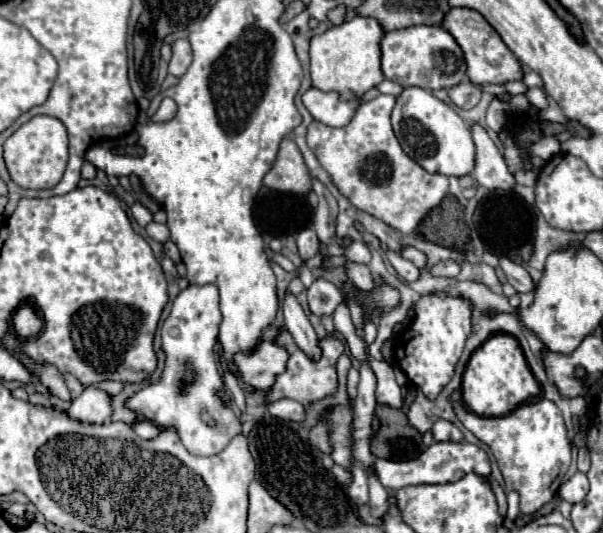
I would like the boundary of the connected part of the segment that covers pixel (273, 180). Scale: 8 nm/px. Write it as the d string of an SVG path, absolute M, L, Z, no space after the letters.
M285 138L279 146L277 160L269 174L263 178L263 184L277 192L291 194L309 194L311 192L311 176L303 162L303 156L297 144L291 138Z

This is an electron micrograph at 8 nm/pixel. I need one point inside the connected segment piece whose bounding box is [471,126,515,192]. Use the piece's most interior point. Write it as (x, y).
(491, 173)

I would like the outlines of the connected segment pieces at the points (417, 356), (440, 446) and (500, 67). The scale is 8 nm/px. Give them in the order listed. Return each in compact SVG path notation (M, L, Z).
M423 296L415 304L415 320L411 328L397 338L395 356L407 378L423 390L427 398L435 398L451 380L455 364L463 352L471 332L471 304L463 298Z
M435 442L425 448L415 460L409 462L393 462L393 460L375 460L375 472L385 488L399 490L409 484L447 484L461 480L465 474L477 474L487 478L491 474L487 454L469 442Z
M451 8L447 18L445 18L445 22L443 22L443 28L447 32L451 32L453 38L457 40L457 44L463 48L465 60L467 60L467 78L473 84L477 84L477 86L505 84L505 82L523 78L521 62L505 46L501 36L497 34L497 30L477 10L471 10L471 8Z

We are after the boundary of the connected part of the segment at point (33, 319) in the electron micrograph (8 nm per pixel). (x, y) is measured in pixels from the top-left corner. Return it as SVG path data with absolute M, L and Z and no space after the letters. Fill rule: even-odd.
M25 304L21 306L15 314L13 314L13 330L21 336L21 338L31 338L41 330L41 320L37 316L37 312L33 310L33 306Z

